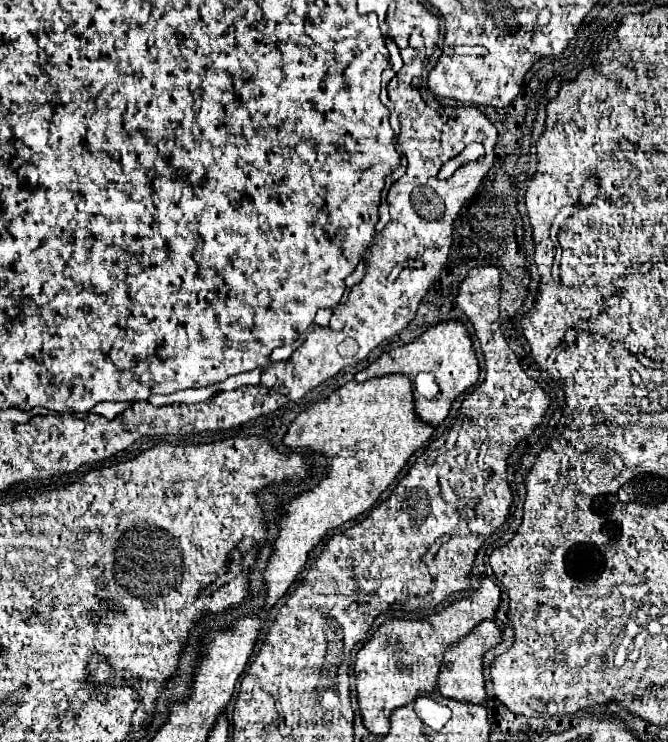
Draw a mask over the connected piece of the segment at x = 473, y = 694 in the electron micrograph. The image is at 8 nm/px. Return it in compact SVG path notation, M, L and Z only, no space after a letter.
M481 622L475 626L475 630L465 638L459 640L451 650L447 650L443 658L443 672L439 672L439 694L445 698L453 698L459 702L471 702L471 704L485 704L487 702L487 690L485 690L485 678L483 678L483 658L485 652L499 644L503 638L503 630L495 626L495 622Z

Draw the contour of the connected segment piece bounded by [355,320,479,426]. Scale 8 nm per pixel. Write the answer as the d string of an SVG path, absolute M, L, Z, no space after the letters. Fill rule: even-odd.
M447 320L447 322L441 322L441 324L425 330L411 344L399 346L391 352L385 352L369 368L357 372L355 380L363 382L363 380L369 380L369 378L387 376L387 374L409 376L414 386L417 416L423 422L429 422L429 424L437 426L439 422L443 422L447 418L453 400L479 380L479 364L477 364L477 358L475 358L475 352L473 352L471 336L469 336L467 328L463 326L463 322Z

